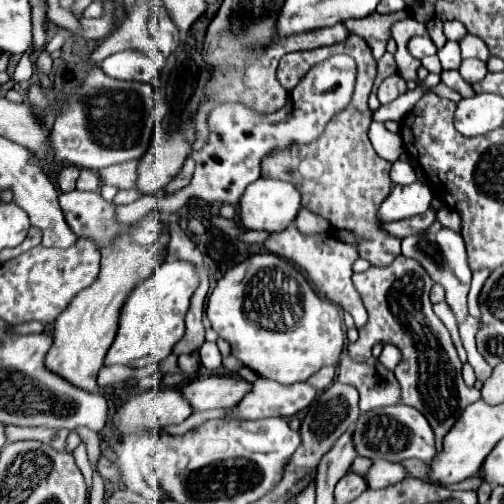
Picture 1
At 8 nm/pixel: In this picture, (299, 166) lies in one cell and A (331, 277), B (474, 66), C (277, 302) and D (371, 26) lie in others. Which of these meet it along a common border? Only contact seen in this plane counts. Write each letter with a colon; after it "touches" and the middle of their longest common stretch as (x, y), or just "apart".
A: touches (356, 250)
B: apart
C: apart
D: touches (366, 42)

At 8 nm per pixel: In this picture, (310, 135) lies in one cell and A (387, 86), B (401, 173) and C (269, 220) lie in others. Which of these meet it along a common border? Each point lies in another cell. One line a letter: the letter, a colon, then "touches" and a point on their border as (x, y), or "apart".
A: apart
B: apart
C: touches (244, 190)

